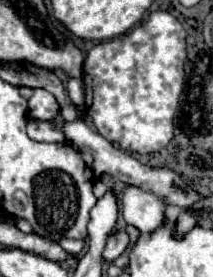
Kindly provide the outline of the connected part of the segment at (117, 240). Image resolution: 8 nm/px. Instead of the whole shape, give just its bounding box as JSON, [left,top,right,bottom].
[103,233,129,261]

